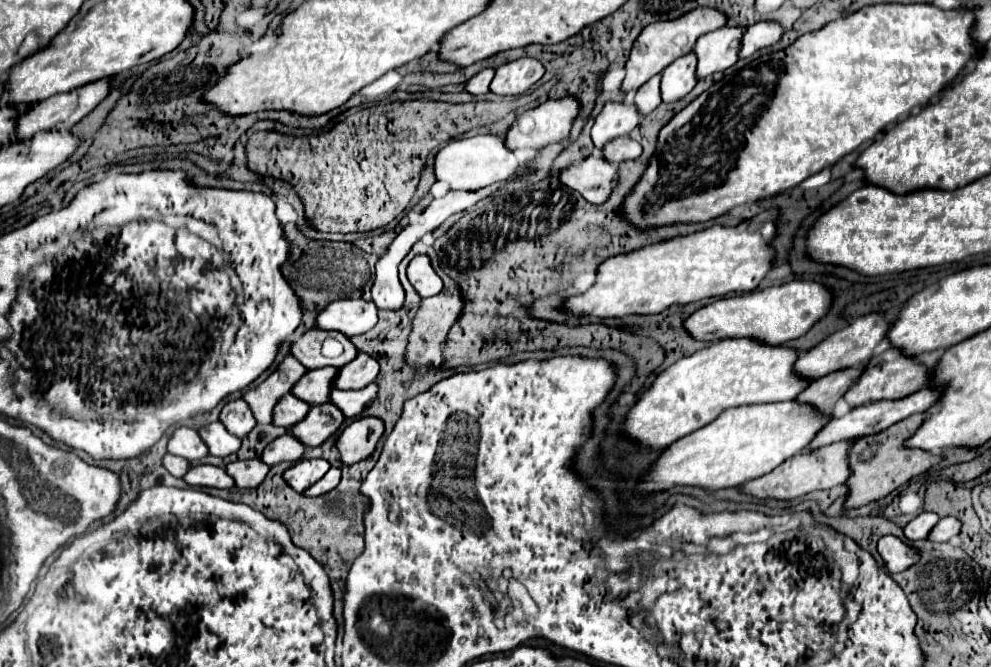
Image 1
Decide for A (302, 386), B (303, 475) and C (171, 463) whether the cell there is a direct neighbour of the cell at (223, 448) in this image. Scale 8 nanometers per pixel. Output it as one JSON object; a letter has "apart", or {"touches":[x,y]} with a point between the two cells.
{"A":"apart","B":"apart","C":"apart"}

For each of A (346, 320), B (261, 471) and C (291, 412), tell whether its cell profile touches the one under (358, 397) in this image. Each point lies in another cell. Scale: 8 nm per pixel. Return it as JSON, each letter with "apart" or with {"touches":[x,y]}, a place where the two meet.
{"A":"apart","B":"apart","C":"apart"}

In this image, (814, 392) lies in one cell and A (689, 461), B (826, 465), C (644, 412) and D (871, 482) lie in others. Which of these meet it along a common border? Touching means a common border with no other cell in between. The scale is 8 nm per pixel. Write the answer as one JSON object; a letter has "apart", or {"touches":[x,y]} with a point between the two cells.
{"A":{"touches":[813,405]},"B":"apart","C":{"touches":[804,390]},"D":"apart"}

